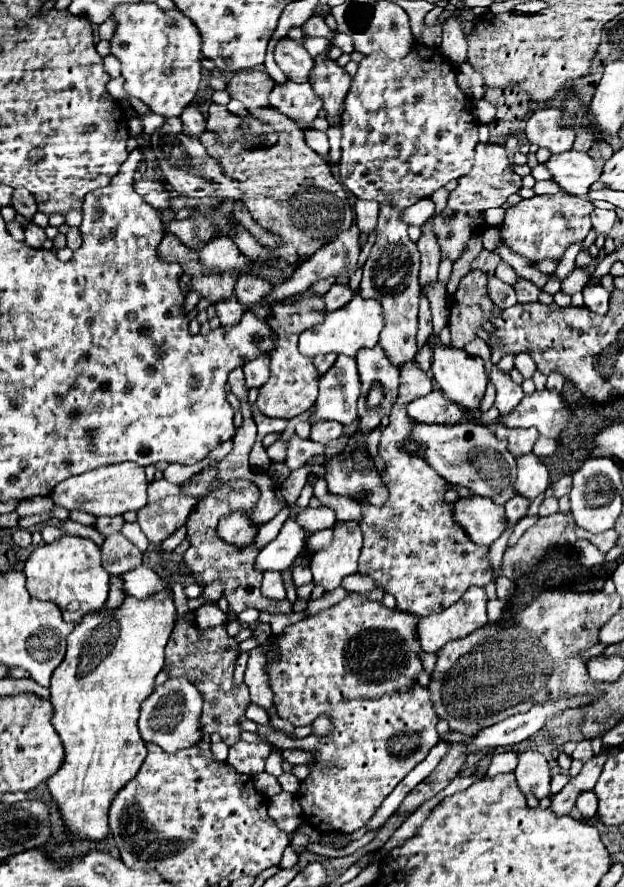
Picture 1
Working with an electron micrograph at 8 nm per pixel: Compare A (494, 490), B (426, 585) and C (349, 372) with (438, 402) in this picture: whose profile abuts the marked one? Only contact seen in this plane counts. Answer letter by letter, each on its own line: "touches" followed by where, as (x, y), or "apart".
A: touches (441, 424)
B: touches (412, 401)
C: apart

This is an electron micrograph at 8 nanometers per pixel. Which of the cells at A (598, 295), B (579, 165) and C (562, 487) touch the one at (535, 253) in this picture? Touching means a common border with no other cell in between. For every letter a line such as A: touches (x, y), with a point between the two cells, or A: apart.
A: apart
B: touches (571, 194)
C: apart

